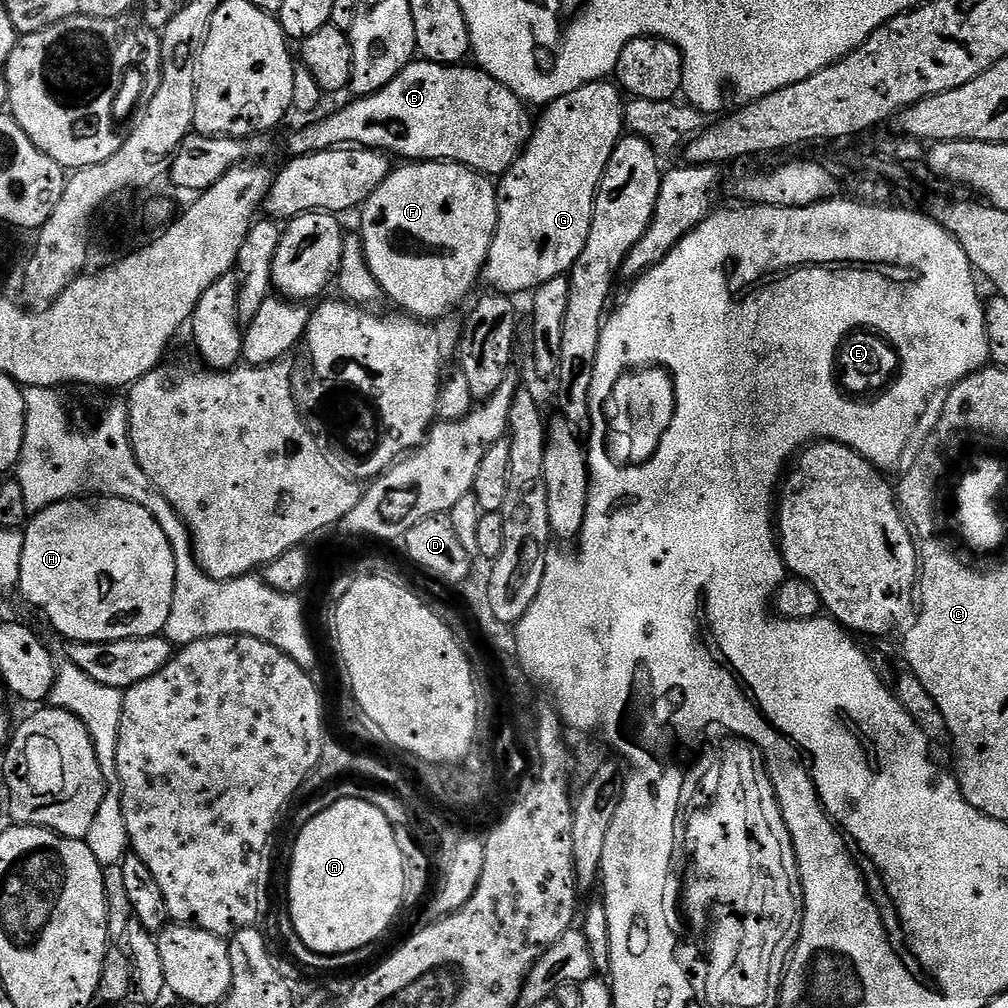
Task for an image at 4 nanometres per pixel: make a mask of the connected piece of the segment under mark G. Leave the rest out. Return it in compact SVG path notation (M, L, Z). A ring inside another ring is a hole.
M595 80L547 105L541 111L544 113L540 120L538 116L535 121L520 157L499 177L495 185L498 222L482 273L483 283L488 283L489 289L505 294L528 294L541 284L571 272L574 262L578 262L578 254L582 254L582 246L586 246L590 234L594 198L606 162L610 162L610 154L614 154L616 144L626 132L625 97L615 83L608 83L612 82Z

